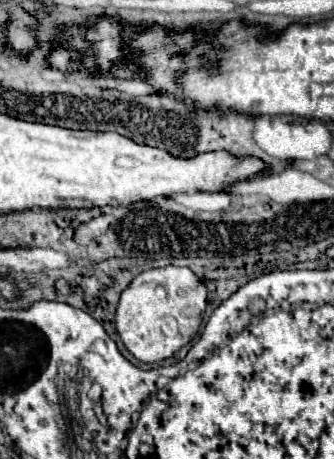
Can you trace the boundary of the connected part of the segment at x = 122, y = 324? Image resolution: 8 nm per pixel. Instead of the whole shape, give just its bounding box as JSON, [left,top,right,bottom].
[116,266,206,362]

